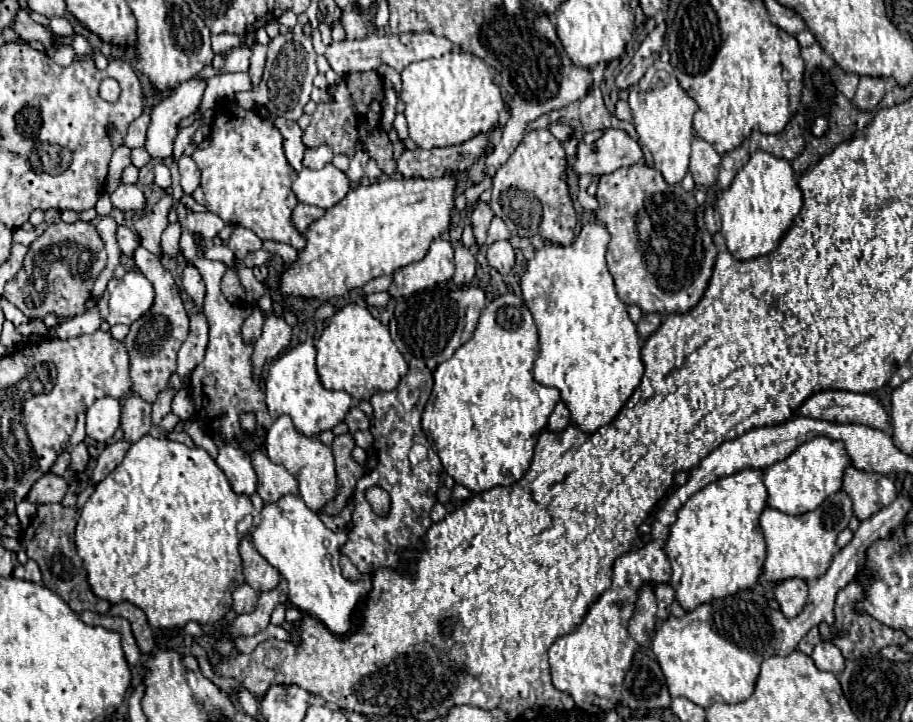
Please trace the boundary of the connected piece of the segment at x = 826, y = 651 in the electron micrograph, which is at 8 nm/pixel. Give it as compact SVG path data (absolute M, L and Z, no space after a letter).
M821 642L819 646L815 646L811 658L815 660L817 668L821 668L821 670L829 670L833 674L839 674L845 670L845 658L833 642Z

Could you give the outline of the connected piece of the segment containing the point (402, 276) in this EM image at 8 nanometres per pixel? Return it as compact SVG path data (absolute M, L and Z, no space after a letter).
M435 238L423 260L407 264L393 274L393 284L389 288L389 294L393 298L411 296L413 292L421 292L425 288L433 288L437 284L451 280L453 272L455 272L455 262L449 240Z

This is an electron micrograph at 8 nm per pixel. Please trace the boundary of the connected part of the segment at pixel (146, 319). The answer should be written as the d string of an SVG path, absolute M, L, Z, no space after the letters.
M139 246L135 250L133 260L137 264L137 268L145 274L145 278L153 284L155 302L141 320L135 320L131 324L131 330L129 330L127 338L123 340L123 344L129 354L129 374L133 380L133 394L143 398L145 402L153 404L157 394L169 388L169 378L177 370L177 352L179 352L181 344L187 340L189 316L185 312L177 284L175 284L173 276L163 268L161 260L155 254L151 254L149 250L145 250L143 246Z

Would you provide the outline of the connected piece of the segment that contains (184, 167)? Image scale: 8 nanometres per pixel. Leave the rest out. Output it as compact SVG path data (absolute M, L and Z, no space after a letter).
M183 154L179 158L179 174L181 174L181 186L183 186L183 192L185 194L191 194L197 186L199 186L199 168L197 164L193 162L191 156Z

